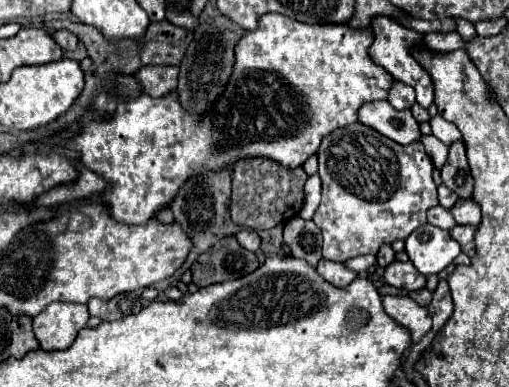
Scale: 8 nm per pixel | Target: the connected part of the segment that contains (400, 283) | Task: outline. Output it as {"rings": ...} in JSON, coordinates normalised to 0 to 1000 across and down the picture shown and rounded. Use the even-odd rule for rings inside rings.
{"rings":[[[770,674],[770,680],[758,690],[754,711],[750,711],[750,716],[743,721],[743,731],[739,731],[739,742],[750,742],[750,736],[770,736],[770,742],[778,742],[778,747],[813,752],[813,747],[829,747],[829,742],[837,736],[837,721],[833,721],[833,711],[825,711],[825,705],[813,695],[813,685],[809,685],[806,674],[798,674],[798,680],[790,680],[790,674]]]}

